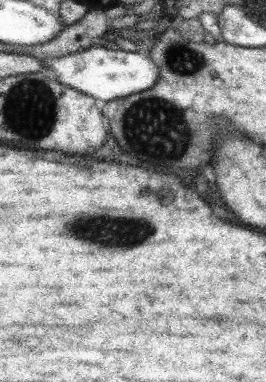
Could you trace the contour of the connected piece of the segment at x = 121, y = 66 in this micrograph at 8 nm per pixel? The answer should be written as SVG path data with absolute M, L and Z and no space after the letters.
M100 44L77 53L45 58L43 65L56 75L56 81L78 89L80 93L87 93L87 96L94 97L97 102L125 98L149 90L159 81L160 76L160 70L151 57L137 52L124 52L121 49L109 50Z

